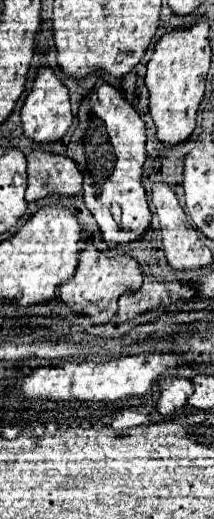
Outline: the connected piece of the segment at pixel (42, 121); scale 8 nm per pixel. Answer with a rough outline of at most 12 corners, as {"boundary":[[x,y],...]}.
{"boundary":[[39,69],[23,103],[25,137],[57,143],[73,113],[53,69]]}

